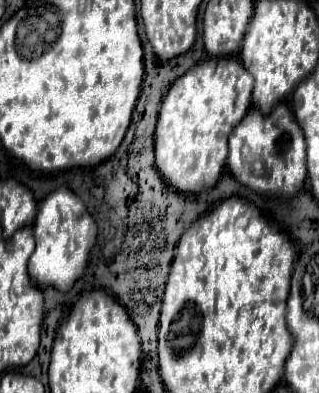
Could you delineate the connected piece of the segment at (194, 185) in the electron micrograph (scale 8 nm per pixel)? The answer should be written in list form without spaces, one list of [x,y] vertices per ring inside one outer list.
[[[216,57],[204,63],[194,65],[180,81],[176,81],[160,105],[160,115],[156,123],[156,139],[154,139],[154,167],[176,191],[200,195],[204,189],[212,189],[224,173],[226,157],[228,157],[228,137],[234,127],[244,119],[248,109],[252,107],[252,75],[230,57]]]

